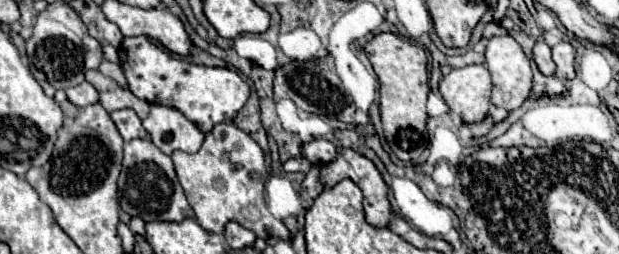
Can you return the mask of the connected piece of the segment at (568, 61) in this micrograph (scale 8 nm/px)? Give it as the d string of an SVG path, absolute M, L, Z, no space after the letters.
M570 43L554 45L552 59L556 63L556 77L560 77L560 79L574 79L576 77L576 69L574 69L576 49Z

